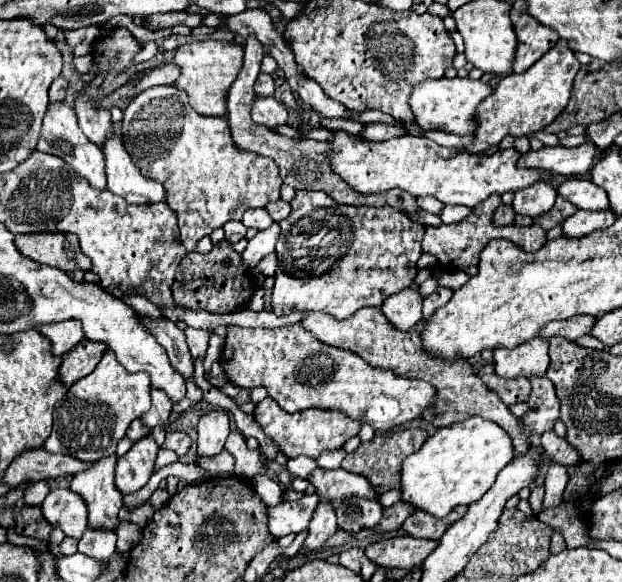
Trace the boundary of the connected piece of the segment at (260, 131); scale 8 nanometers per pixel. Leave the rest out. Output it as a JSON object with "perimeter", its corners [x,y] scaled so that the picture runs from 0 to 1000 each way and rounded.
{"perimeter":[[[400,62],[394,72],[394,96],[391,96],[391,113],[384,120],[381,137],[371,144],[368,155],[368,168],[365,168],[365,189],[368,189],[368,220],[371,220],[371,234],[378,241],[378,247],[391,258],[404,258],[410,265],[420,268],[436,268],[442,275],[442,282],[452,289],[452,306],[458,316],[465,316],[474,326],[516,326],[523,333],[529,333],[532,340],[539,340],[542,351],[590,351],[590,354],[635,354],[641,361],[651,361],[651,368],[664,368],[674,361],[674,354],[667,351],[667,340],[661,340],[661,333],[648,330],[648,326],[622,326],[613,333],[571,333],[571,326],[564,326],[555,313],[545,313],[545,306],[539,306],[539,299],[532,299],[532,285],[526,285],[526,271],[519,271],[519,258],[526,254],[526,244],[513,244],[513,241],[474,241],[474,237],[461,237],[461,234],[449,234],[442,227],[436,227],[426,216],[416,216],[404,206],[400,189],[404,189],[404,175],[410,168],[407,158],[407,144],[410,134],[416,127],[416,110],[423,100],[423,76],[410,65]]]}

